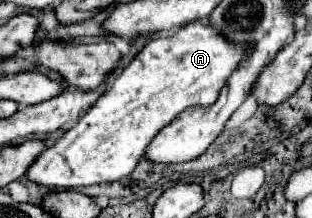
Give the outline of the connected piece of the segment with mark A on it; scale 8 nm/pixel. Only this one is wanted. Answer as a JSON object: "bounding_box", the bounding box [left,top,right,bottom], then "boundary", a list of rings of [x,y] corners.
{"bounding_box":[27,21,245,189],"boundary":[[[199,21],[189,23],[185,29],[179,31],[179,35],[155,37],[137,53],[137,57],[127,67],[121,69],[121,73],[97,99],[97,103],[69,131],[65,131],[65,135],[53,147],[43,151],[35,159],[35,163],[27,171],[27,179],[47,185],[49,189],[75,189],[95,183],[111,183],[131,175],[139,161],[145,159],[145,151],[153,137],[169,121],[173,121],[187,107],[211,105],[217,99],[217,93],[221,91],[233,69],[237,69],[245,53],[245,47],[225,41],[225,37],[217,33],[209,23],[203,25]]]}

